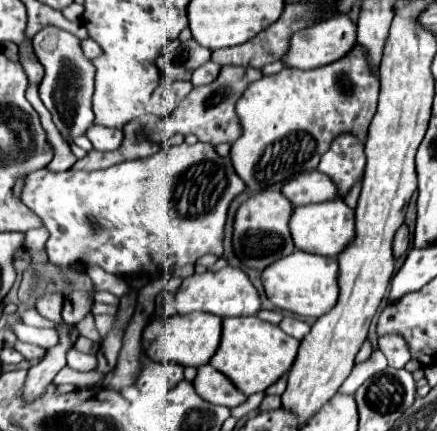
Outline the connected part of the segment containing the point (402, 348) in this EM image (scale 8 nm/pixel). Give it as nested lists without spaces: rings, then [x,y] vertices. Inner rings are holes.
[[[382,336],[378,340],[378,350],[386,356],[388,366],[392,368],[404,368],[404,364],[410,360],[410,352],[406,346],[406,340],[402,336]]]

